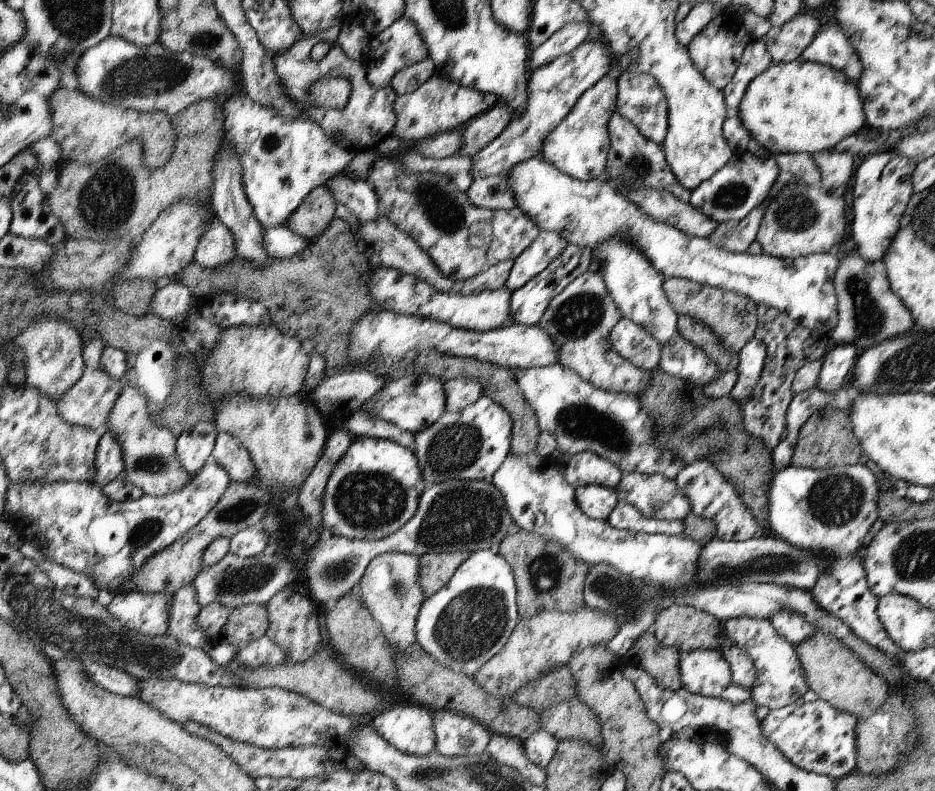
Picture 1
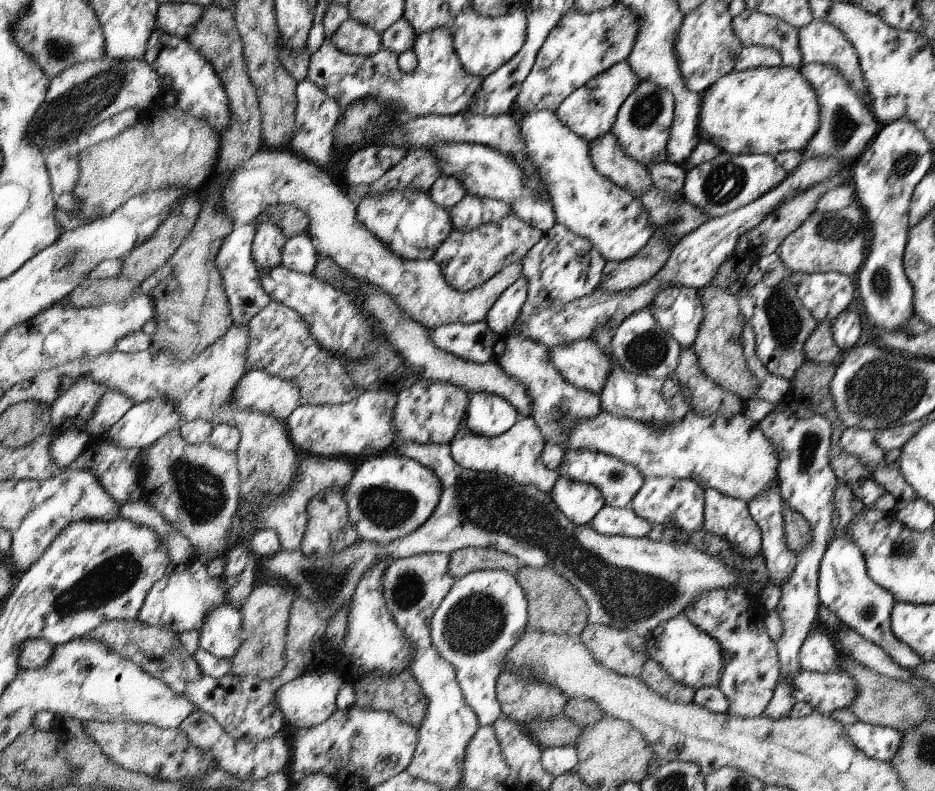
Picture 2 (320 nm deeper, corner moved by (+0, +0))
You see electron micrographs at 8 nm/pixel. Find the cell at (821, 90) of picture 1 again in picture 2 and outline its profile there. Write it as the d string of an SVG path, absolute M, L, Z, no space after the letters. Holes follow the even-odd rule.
M778 66L778 67L756 67L746 69L745 71L733 70L730 74L726 74L712 86L702 93L702 108L700 108L700 141L712 142L716 144L721 151L730 154L768 154L775 157L778 153L784 151L803 151L812 136L816 136L816 131L820 130L820 104L818 104L818 98L816 98L816 92L808 80L804 80L802 72L798 68L792 68L792 66Z

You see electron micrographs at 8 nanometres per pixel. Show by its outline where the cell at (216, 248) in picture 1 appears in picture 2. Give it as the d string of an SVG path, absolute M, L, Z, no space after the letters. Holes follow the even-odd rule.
M240 225L236 230L228 234L227 241L223 243L219 251L218 268L220 275L223 276L223 287L226 288L227 298L231 300L232 319L238 326L246 326L264 308L268 307L271 299L262 284L260 284L260 274L252 258L252 242L256 234L256 227L252 225Z

